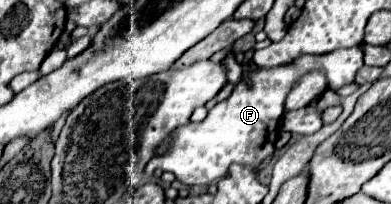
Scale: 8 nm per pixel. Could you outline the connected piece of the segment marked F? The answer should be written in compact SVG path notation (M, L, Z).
M363 46L357 48L339 48L323 56L303 56L291 66L279 68L257 68L251 70L253 86L249 88L243 80L235 86L233 94L215 104L209 110L207 118L199 124L189 122L175 130L175 142L169 154L161 158L151 158L145 166L145 174L151 176L157 168L163 172L175 174L181 184L187 186L209 186L223 178L231 164L249 164L259 166L265 158L269 158L275 150L275 140L279 134L279 118L285 112L285 98L293 88L293 82L311 70L323 70L329 80L329 88L337 90L345 84L351 84L357 70L363 66Z

